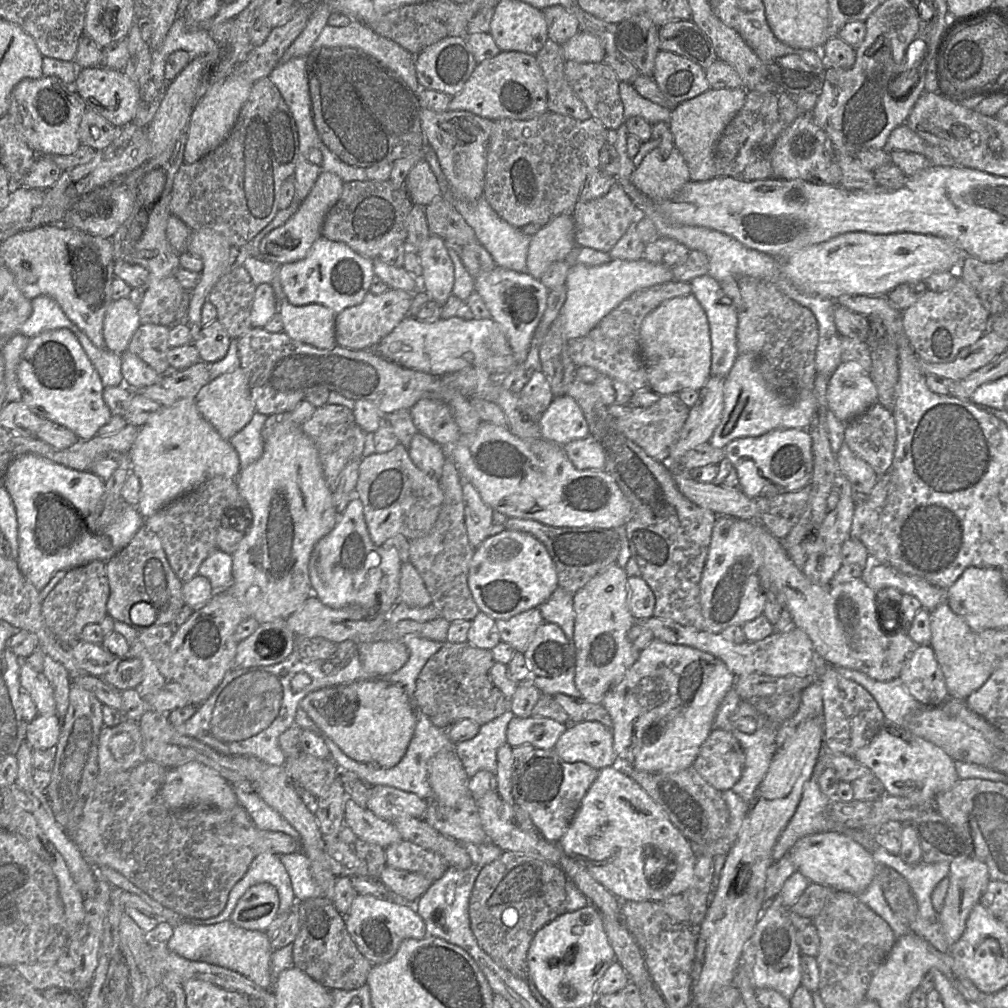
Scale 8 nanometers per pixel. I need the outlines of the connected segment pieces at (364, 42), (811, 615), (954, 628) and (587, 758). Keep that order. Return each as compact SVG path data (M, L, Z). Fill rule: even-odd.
M353 20L345 27L332 27L327 24L313 44L312 49L321 47L343 47L362 50L366 54L380 61L383 65L391 69L395 74L402 78L412 91L420 93L421 87L418 83L416 75L416 56L409 53L395 42L377 35L368 26L357 20Z
M760 524L758 538L771 590L785 598L793 626L808 635L818 658L834 667L858 670L878 681L900 676L905 660L918 644L903 630L884 628L879 624L877 594L863 579L836 585L832 585L831 581L828 585L814 583L795 566L782 542Z
M941 604L930 611L931 641L937 661L944 673L950 697L966 700L992 675L995 669L984 661L976 647L976 631L949 604Z
M597 721L569 724L554 748L569 763L584 762L597 770L618 764L612 729Z

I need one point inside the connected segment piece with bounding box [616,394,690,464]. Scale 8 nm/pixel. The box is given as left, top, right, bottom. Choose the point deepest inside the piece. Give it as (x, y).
(655, 428)

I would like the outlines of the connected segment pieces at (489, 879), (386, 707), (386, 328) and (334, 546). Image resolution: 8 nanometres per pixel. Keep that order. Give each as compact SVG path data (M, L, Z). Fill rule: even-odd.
M503 851L498 859L481 868L470 900L469 916L478 945L500 967L529 981L528 950L536 933L565 913L566 883L570 881L557 865Z
M383 679L359 680L309 693L299 704L348 757L374 767L396 766L413 737L416 716L403 687Z
M389 289L382 294L373 294L369 291L360 304L348 307L336 315L337 345L353 350L372 350L409 315L413 297L414 293L399 289Z
M353 496L334 529L315 545L311 553L308 570L312 595L333 609L357 605L388 615L399 602L401 564L395 548L377 546L371 541L362 502Z

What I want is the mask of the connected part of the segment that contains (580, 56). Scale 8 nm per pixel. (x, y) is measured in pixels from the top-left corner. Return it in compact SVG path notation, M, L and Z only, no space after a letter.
M579 31L561 46L566 61L601 63L606 56L601 40L584 31Z

